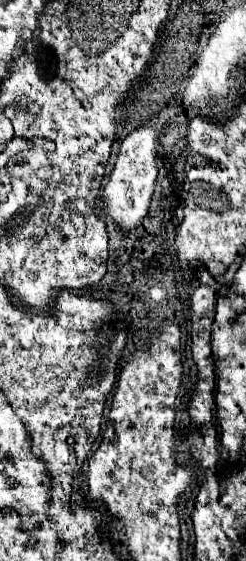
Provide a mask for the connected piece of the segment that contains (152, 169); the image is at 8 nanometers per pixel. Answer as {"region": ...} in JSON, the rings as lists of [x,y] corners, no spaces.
{"region":[[[136,130],[136,132],[127,135],[121,143],[114,170],[110,174],[110,180],[104,188],[106,216],[110,216],[110,220],[122,232],[134,230],[148,212],[150,198],[154,192],[154,182],[158,176],[156,142],[158,142],[158,130]]]}

